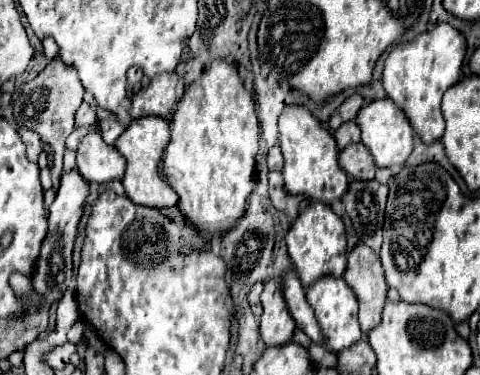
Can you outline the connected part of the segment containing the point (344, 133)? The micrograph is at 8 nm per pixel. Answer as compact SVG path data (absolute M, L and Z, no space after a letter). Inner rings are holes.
M346 121L346 125L338 127L338 131L334 131L334 139L336 139L340 151L342 151L348 143L360 141L360 129L358 129L358 123L356 123L356 121Z

